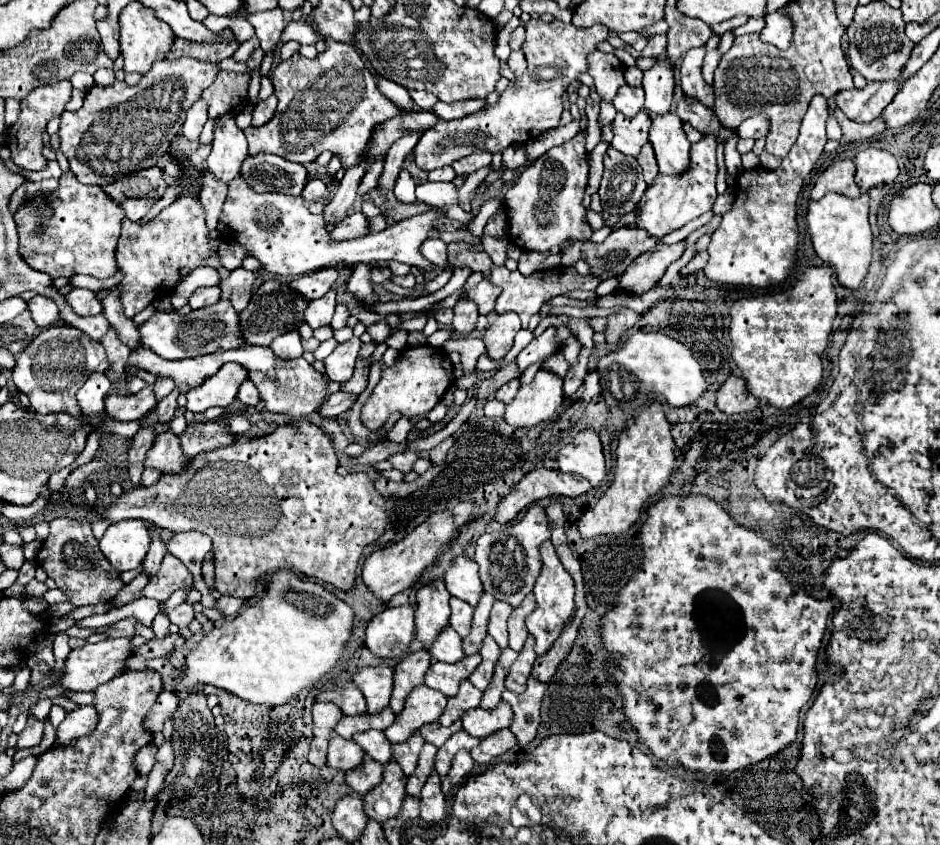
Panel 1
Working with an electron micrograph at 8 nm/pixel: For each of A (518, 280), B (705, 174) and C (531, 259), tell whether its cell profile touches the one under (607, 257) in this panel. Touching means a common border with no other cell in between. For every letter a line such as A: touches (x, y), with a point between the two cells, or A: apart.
A: touches (596, 275)
B: touches (648, 232)
C: apart

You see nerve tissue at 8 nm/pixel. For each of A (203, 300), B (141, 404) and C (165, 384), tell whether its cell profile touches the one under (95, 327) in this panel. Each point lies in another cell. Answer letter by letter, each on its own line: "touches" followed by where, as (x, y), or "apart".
A: apart
B: apart
C: apart

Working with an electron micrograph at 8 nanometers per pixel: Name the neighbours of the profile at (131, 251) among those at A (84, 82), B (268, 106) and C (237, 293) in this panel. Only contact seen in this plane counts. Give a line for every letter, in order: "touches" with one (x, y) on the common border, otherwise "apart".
A: apart
B: apart
C: touches (226, 276)

